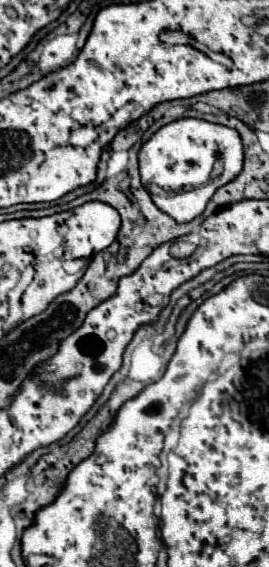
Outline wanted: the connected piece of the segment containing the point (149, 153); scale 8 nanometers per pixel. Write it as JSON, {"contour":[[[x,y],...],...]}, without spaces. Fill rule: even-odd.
{"contour":[[[178,119],[160,127],[138,153],[140,177],[144,187],[156,187],[152,191],[154,205],[170,215],[178,223],[188,223],[198,217],[214,191],[232,181],[243,169],[243,144],[236,129],[208,123],[204,119]],[[216,153],[222,155],[222,169],[214,177]]]}

